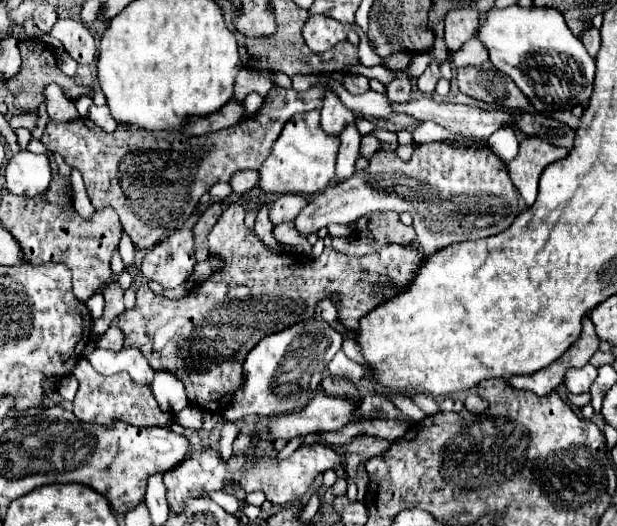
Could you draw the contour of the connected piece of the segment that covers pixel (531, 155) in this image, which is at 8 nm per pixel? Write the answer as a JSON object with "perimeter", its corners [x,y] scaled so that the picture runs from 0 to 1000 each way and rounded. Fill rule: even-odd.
{"perimeter":[[[851,262],[841,274],[841,293],[831,308],[822,312],[822,323],[825,323],[828,346],[835,350],[835,357],[841,361],[854,392],[864,392],[870,376],[870,350],[874,350],[877,327],[890,312],[916,300],[919,293],[922,289],[916,281],[900,278],[877,262]]]}

